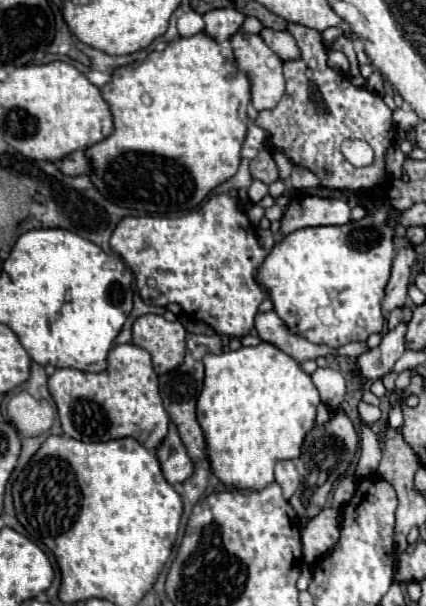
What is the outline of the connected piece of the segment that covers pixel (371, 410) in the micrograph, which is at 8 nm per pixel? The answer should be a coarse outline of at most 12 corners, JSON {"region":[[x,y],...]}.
{"region":[[359,402],[359,414],[367,424],[381,418],[381,410],[373,404]]}

